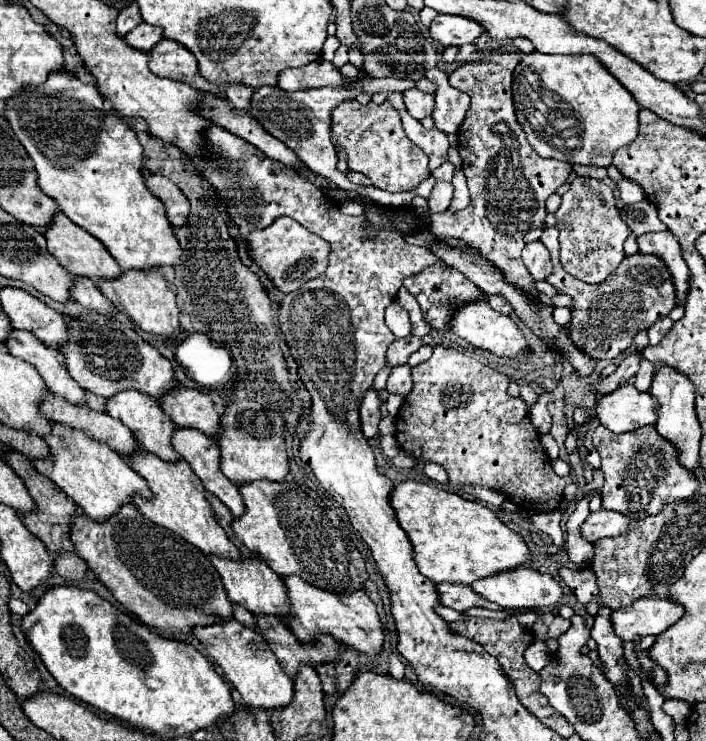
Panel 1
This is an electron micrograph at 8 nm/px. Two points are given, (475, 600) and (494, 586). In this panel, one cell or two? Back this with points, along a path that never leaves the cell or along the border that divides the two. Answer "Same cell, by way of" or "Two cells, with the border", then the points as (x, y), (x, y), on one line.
Two cells, with the border (472, 586), (472, 590), (476, 591), (476, 594), (482, 595), (487, 601), (492, 601), (505, 609)

